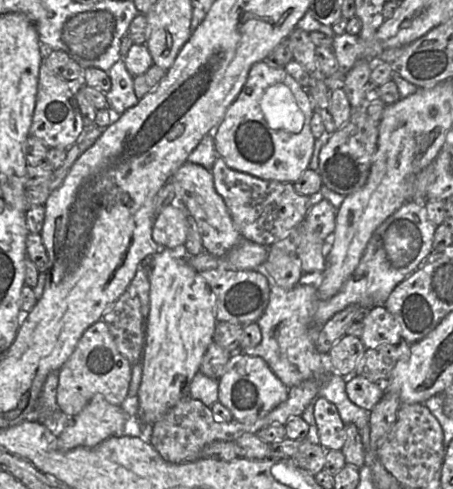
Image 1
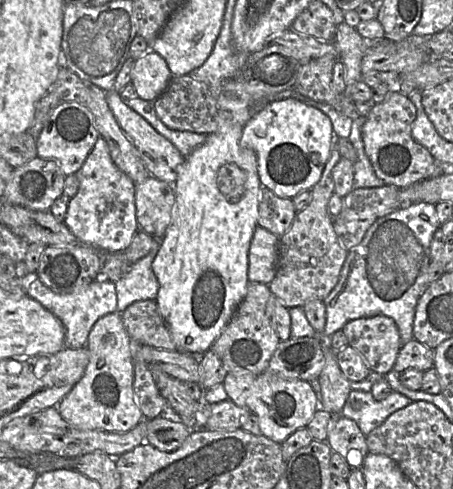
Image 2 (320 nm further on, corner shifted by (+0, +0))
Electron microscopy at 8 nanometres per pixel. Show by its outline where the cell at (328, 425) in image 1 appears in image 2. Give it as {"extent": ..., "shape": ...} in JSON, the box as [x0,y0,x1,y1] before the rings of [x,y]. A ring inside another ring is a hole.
{"extent":[326,415,369,471],"shape":[[[342,415],[332,416],[326,442],[333,452],[347,460],[351,471],[361,469],[364,458],[369,453],[367,437],[352,419]]]}

